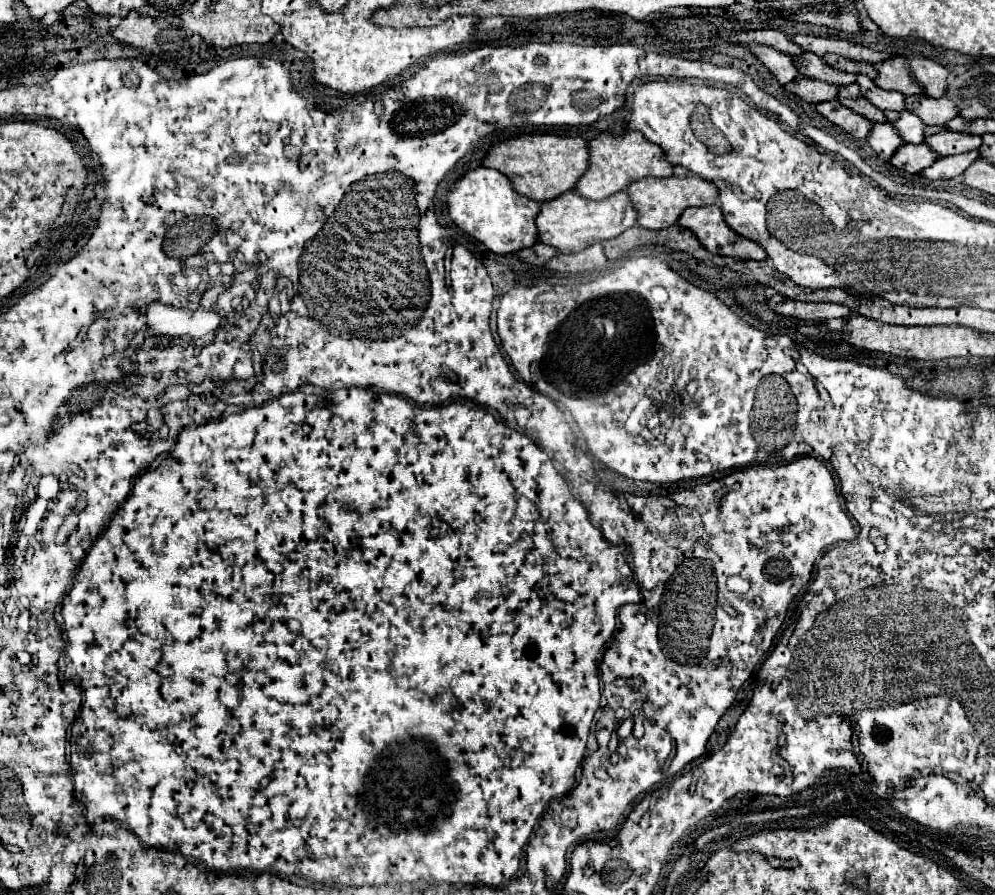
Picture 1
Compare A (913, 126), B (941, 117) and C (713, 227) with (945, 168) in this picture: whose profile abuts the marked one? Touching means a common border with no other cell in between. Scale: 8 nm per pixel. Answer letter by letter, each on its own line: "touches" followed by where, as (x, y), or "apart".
A: apart
B: apart
C: apart

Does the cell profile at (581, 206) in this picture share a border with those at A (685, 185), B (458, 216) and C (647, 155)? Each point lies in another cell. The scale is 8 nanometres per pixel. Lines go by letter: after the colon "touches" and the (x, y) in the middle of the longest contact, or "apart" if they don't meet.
A: touches (631, 206)
B: touches (534, 222)
C: touches (596, 200)

